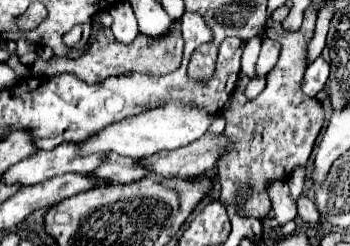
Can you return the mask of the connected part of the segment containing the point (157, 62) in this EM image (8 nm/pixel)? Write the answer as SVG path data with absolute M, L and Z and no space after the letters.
M177 20L177 24L173 26L173 32L161 40L151 40L145 38L143 34L139 34L133 44L121 44L113 38L113 32L110 28L98 28L96 23L92 24L92 35L88 41L91 44L89 52L77 60L69 60L69 58L59 58L55 56L53 60L45 62L41 58L35 60L35 64L31 66L31 74L33 76L57 76L63 72L71 72L75 76L79 76L81 80L85 80L87 84L99 84L105 78L111 78L115 74L127 74L127 72L141 72L141 74L149 74L149 76L161 76L161 74L171 74L173 70L177 70L181 66L181 54L183 54L183 38L181 38L181 22Z

